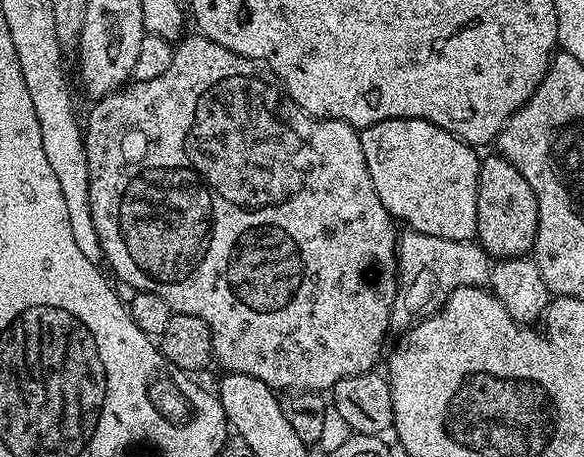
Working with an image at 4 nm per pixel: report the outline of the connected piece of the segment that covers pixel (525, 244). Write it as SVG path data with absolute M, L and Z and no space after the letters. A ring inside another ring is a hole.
M484 156L479 162L479 186L477 187L477 241L495 259L521 257L530 254L536 248L535 236L539 230L539 208L537 195L533 195L533 187L525 183L525 175L513 167L504 157Z

